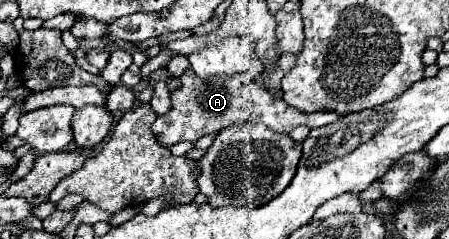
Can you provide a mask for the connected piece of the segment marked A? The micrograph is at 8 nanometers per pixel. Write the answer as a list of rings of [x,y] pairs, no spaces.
[[[187,68],[181,76],[181,86],[171,92],[171,110],[163,116],[157,116],[151,130],[161,146],[171,146],[181,140],[195,142],[201,136],[219,132],[225,126],[237,124],[237,122],[263,122],[273,132],[285,132],[289,134],[297,126],[309,126],[319,128],[335,122],[339,116],[333,112],[313,112],[303,114],[297,108],[291,108],[281,98],[273,98],[269,92],[265,92],[257,82],[255,76],[243,72],[233,76],[213,76],[213,80],[201,80],[191,68]]]

